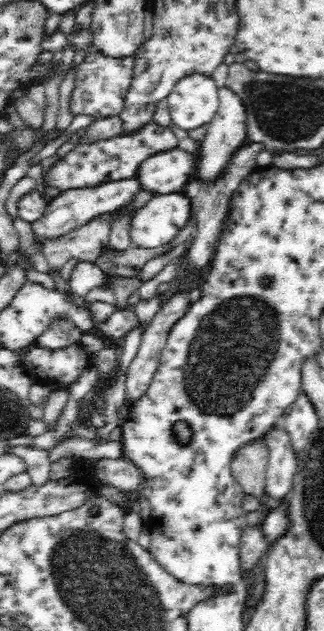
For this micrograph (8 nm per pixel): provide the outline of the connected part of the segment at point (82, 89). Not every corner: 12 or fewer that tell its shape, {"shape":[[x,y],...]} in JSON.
{"shape":[[91,52],[79,63],[73,117],[119,115],[136,53]]}

